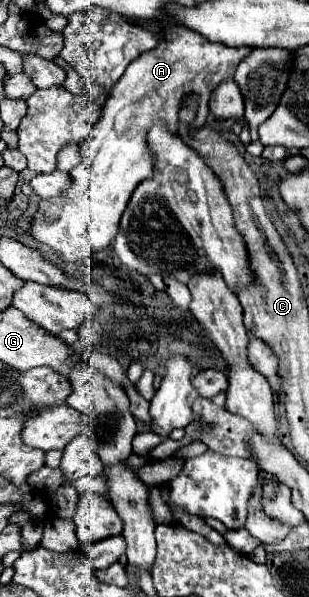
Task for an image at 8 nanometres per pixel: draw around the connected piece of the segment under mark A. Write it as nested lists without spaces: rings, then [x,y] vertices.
[[[170,20],[168,28],[162,30],[162,34],[160,34],[160,44],[148,52],[142,52],[136,60],[132,60],[128,64],[128,68],[124,70],[122,78],[110,88],[100,120],[96,122],[96,126],[92,126],[90,136],[82,142],[82,154],[84,154],[82,162],[70,170],[72,188],[68,192],[64,192],[60,198],[50,198],[50,200],[40,202],[40,208],[38,208],[38,212],[32,220],[32,228],[30,228],[32,236],[38,242],[48,244],[54,252],[58,252],[68,262],[84,260],[92,252],[104,250],[118,232],[120,218],[126,210],[126,204],[130,202],[134,188],[142,180],[152,176],[154,158],[148,148],[148,130],[152,128],[152,124],[164,122],[168,132],[178,134],[178,112],[182,108],[182,102],[188,96],[198,96],[198,110],[196,110],[192,128],[202,128],[208,122],[208,114],[210,114],[210,110],[208,110],[210,94],[226,78],[234,76],[236,66],[240,64],[240,60],[244,60],[244,56],[248,56],[250,50],[252,48],[228,48],[226,44],[210,42],[204,36],[200,36],[198,32],[192,32],[190,28],[184,28],[180,24],[174,24],[174,20]]]

